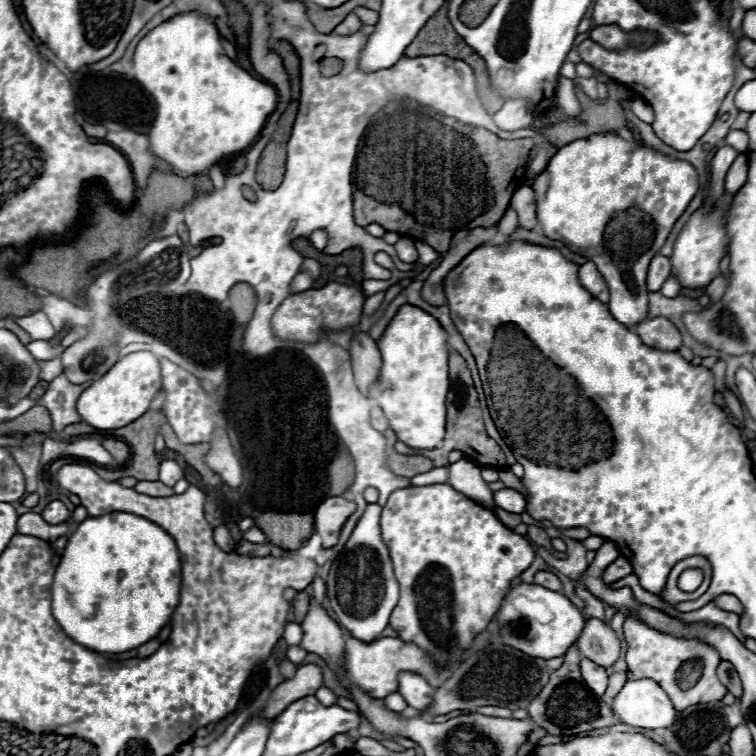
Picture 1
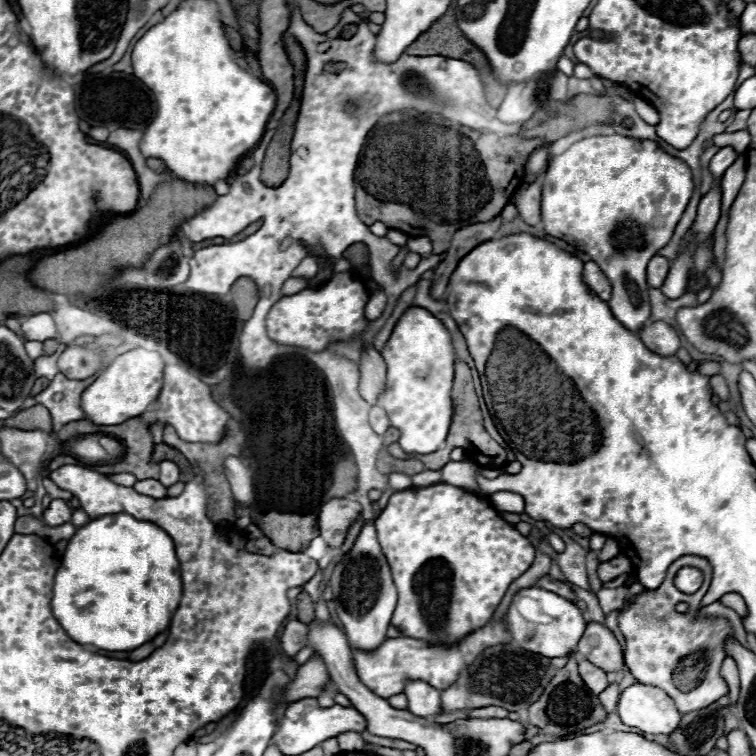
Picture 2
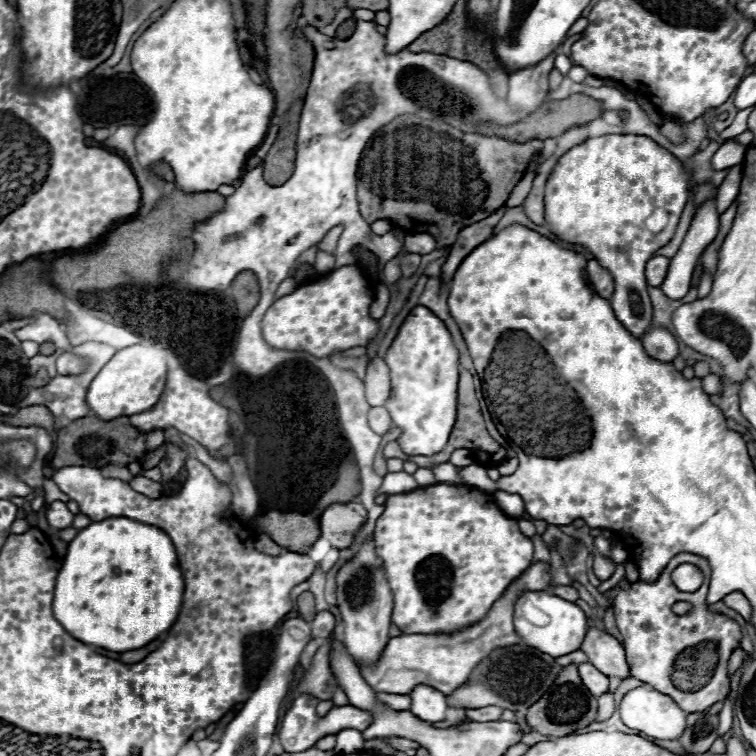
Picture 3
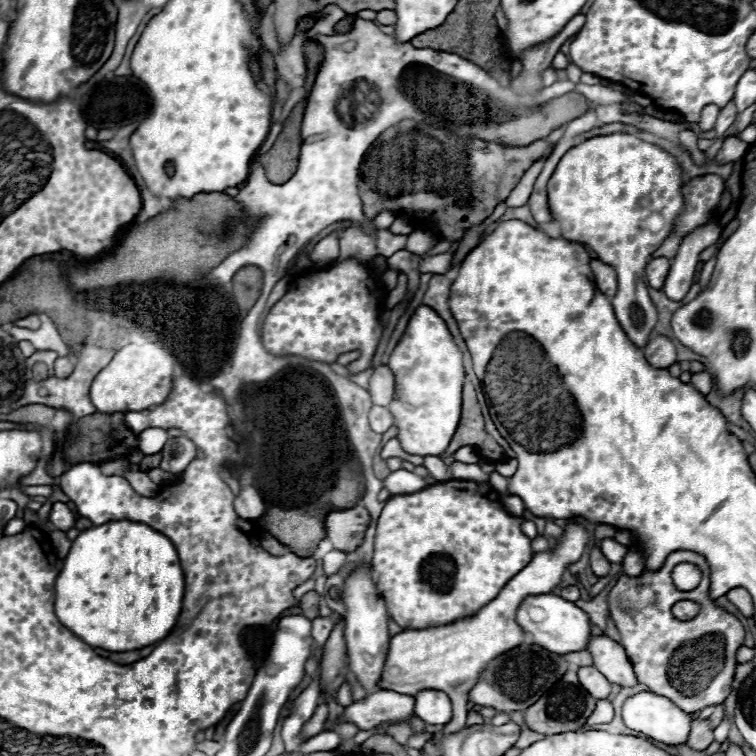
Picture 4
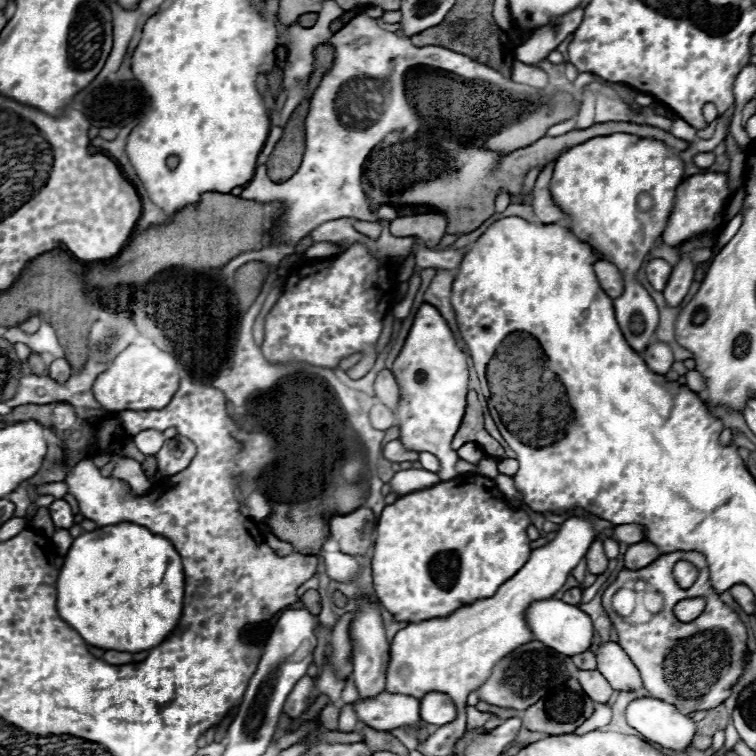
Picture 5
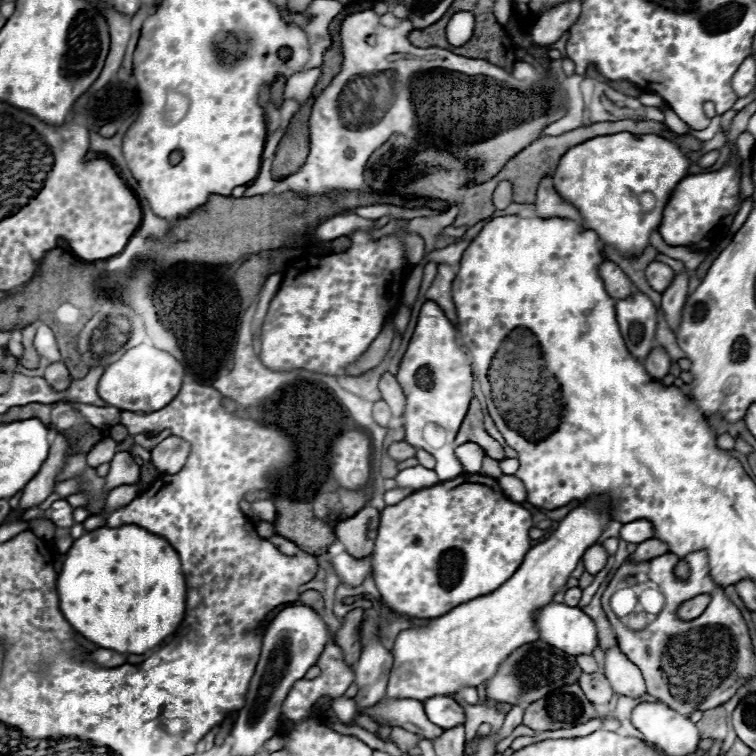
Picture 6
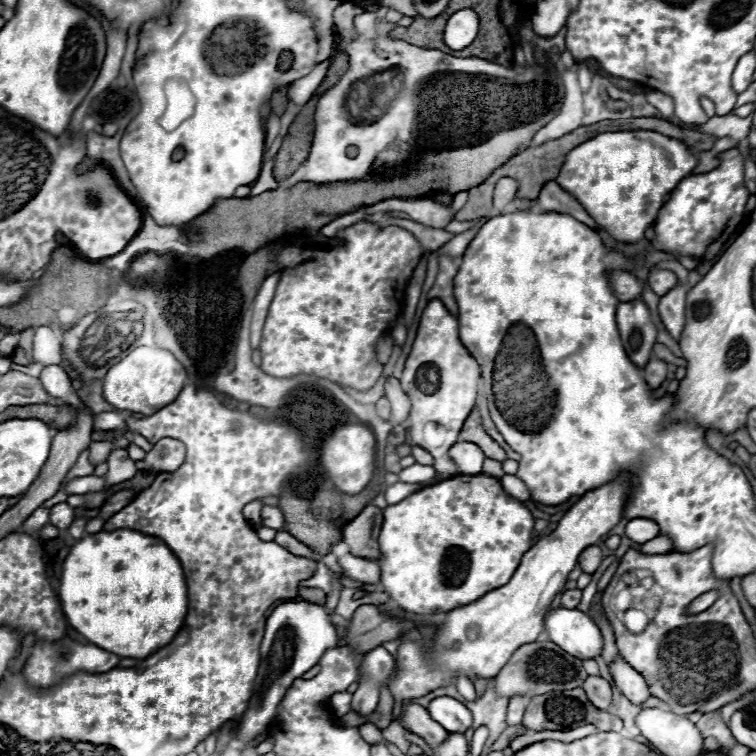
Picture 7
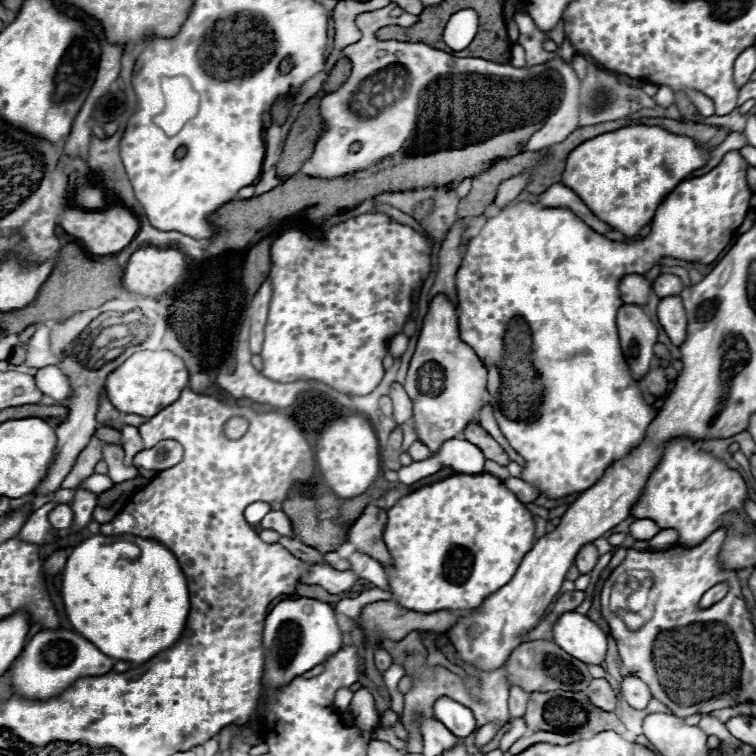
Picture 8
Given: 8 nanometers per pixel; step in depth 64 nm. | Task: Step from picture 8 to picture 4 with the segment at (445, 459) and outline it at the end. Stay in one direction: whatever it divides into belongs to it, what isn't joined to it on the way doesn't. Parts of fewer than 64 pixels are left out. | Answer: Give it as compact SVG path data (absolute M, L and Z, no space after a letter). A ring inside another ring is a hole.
M472 446L458 448L458 450L456 450L456 454L454 454L454 458L456 458L458 462L466 462L466 464L476 464L476 462L480 460L480 456L478 456L476 448L472 448ZM396 470L392 472L386 480L384 480L384 486L388 488L388 492L392 496L400 496L400 494L412 494L412 492L418 492L418 490L424 490L426 486L432 486L436 484L436 478L434 476L428 476L428 478L422 478L414 472L408 472L408 470Z

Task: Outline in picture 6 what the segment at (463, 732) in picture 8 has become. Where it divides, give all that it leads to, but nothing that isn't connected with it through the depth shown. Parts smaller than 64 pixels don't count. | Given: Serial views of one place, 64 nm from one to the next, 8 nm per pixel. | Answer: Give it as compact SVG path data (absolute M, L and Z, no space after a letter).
M432 696L424 700L424 710L430 722L438 724L440 728L454 728L466 722L464 708L450 696Z

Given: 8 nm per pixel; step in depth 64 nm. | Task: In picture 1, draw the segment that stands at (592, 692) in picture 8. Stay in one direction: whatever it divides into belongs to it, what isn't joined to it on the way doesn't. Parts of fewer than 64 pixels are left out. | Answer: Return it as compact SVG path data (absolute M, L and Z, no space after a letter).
M582 660L580 662L580 672L582 672L582 678L584 682L590 686L590 690L598 696L604 694L606 686L608 686L608 674L604 668L600 668L598 664L592 664L592 660Z

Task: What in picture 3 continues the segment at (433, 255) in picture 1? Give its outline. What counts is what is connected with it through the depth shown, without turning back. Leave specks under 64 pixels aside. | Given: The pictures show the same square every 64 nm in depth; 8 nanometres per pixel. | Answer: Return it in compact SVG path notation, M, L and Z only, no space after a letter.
M408 234L404 240L404 250L414 254L428 254L436 248L436 242L430 234Z

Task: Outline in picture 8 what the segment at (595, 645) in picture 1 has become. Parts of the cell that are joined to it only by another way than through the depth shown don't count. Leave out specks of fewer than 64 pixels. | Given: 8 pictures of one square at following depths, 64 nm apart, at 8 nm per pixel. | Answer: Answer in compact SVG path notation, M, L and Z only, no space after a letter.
M628 674L622 676L620 694L622 694L622 698L624 698L632 708L636 708L636 710L644 710L644 708L648 706L650 698L652 698L648 686L646 686L640 678L628 676Z

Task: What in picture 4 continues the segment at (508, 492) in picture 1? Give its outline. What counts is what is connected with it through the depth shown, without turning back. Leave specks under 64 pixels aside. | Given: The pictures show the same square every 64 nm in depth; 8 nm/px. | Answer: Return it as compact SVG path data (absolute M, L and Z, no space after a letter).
M502 496L502 502L504 502L506 510L514 516L520 516L524 512L524 502L518 496Z

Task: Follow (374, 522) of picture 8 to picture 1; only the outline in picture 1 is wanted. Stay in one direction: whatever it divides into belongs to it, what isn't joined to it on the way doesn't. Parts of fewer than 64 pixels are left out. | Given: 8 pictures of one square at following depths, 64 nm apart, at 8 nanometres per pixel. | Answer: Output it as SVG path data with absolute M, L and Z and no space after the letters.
M340 496L324 500L316 510L316 532L324 540L324 548L332 548L338 542L340 530L350 514L356 510L356 504Z

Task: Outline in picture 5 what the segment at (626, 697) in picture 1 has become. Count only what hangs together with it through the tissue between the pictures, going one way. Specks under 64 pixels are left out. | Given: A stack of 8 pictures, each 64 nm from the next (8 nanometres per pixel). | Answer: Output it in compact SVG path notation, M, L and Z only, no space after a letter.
M638 698L630 702L626 710L626 718L628 718L628 724L636 728L648 742L656 742L662 748L668 748L674 752L684 752L686 748L690 748L692 738L696 734L696 722L692 718L680 714L672 704L662 702L658 698Z

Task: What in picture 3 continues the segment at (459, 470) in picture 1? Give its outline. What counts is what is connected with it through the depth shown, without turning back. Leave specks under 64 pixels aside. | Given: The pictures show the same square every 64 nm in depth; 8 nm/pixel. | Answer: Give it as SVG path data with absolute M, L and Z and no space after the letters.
M444 462L444 464L434 464L430 468L434 472L434 478L436 482L446 482L446 484L464 484L458 476L458 466L450 464L450 462Z

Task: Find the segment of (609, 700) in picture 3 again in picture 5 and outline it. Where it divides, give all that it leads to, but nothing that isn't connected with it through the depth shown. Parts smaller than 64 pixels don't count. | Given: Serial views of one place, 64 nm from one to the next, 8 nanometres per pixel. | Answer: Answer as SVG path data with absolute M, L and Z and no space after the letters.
M598 704L596 710L594 710L594 714L592 714L582 726L578 726L572 734L578 734L578 736L580 736L580 734L588 734L588 732L592 732L592 730L598 730L598 728L610 724L610 718L612 718L610 706L608 706L608 704Z

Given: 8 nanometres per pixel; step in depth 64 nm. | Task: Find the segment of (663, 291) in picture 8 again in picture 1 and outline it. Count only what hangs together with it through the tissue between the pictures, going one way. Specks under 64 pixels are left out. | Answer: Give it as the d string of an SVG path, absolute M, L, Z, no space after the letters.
M656 254L650 262L648 268L648 290L650 292L658 292L662 288L662 284L666 282L666 278L670 276L670 260L666 256Z

